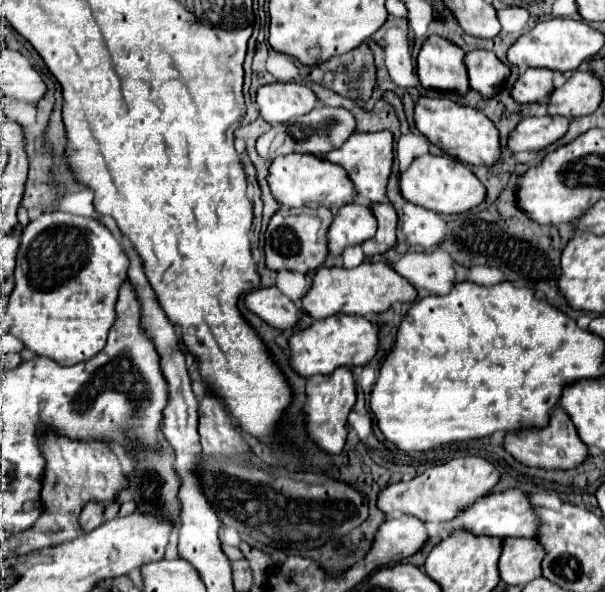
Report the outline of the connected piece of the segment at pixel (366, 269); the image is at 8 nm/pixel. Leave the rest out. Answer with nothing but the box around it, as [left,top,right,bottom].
[300,261,416,319]

